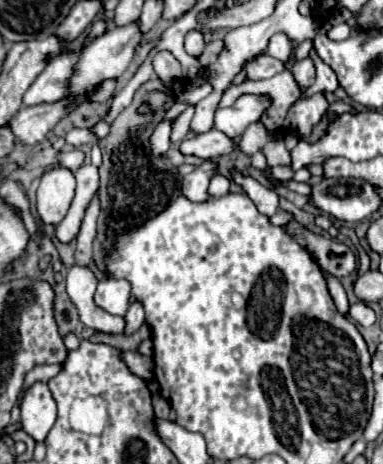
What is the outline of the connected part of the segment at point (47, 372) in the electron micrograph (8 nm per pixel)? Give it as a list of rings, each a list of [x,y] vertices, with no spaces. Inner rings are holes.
[[[43,364],[43,366],[35,366],[31,372],[27,372],[25,382],[23,382],[23,388],[21,388],[21,394],[19,394],[19,400],[23,398],[23,392],[27,392],[27,388],[31,384],[35,384],[35,382],[49,382],[59,370],[61,370],[59,364],[51,364],[51,366]]]

